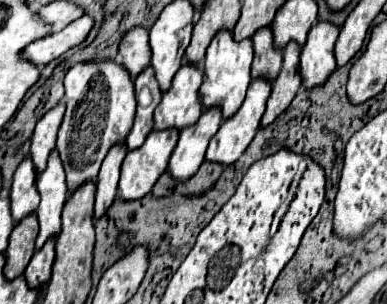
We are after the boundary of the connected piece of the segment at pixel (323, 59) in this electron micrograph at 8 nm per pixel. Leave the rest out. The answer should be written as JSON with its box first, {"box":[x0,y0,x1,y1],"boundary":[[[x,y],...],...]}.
{"box":[299,20,341,88],"boundary":[[[327,20],[315,22],[313,28],[309,30],[299,64],[299,72],[305,88],[323,84],[323,80],[337,68],[333,46],[339,36],[339,30],[341,30],[339,26]]]}

